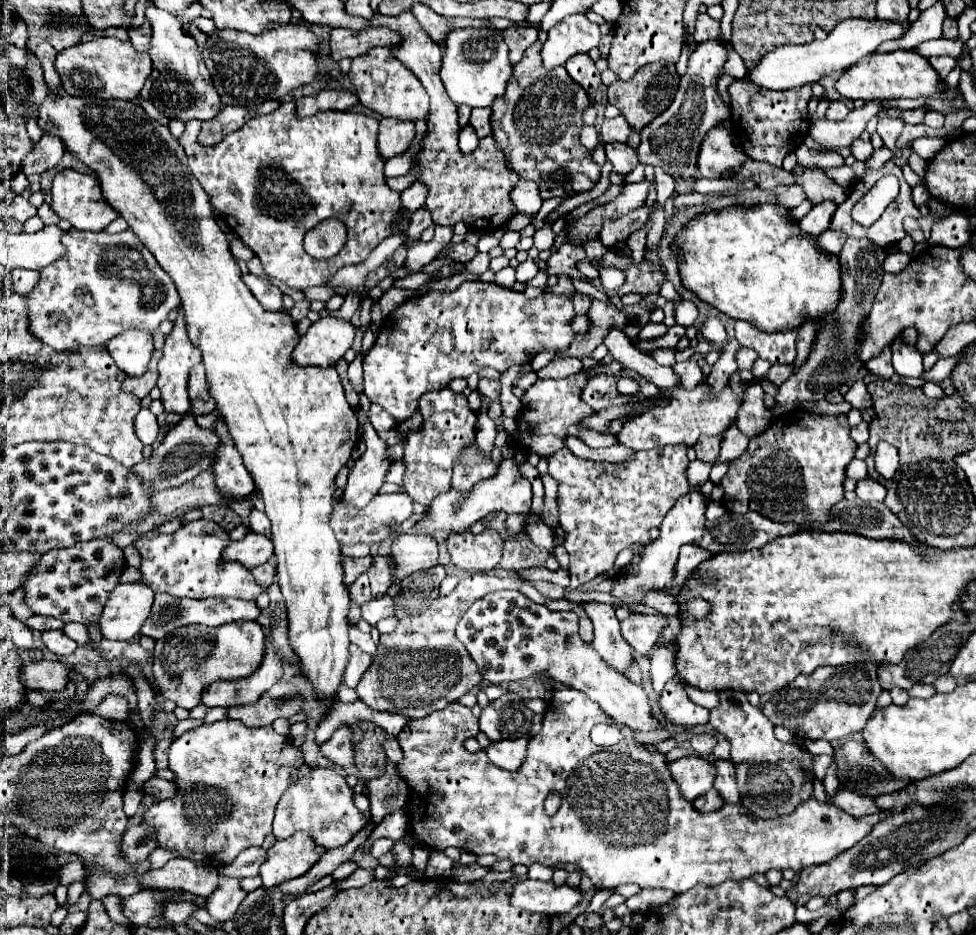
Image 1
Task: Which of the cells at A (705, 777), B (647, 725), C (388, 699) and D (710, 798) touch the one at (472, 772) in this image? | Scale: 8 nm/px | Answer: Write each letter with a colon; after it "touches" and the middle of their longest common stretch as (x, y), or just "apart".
A: touches (677, 785)
B: touches (589, 697)
C: touches (434, 711)
D: touches (706, 811)

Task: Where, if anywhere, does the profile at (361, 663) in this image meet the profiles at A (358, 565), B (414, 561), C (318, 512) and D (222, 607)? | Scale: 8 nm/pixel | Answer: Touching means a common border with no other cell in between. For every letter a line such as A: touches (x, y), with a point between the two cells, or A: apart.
A: apart
B: apart
C: touches (347, 662)
D: apart

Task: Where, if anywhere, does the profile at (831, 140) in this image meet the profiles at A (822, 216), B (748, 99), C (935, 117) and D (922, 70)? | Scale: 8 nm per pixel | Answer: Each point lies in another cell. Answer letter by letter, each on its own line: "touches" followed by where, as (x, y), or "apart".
A: apart
B: touches (810, 125)
C: apart
D: touches (874, 99)

